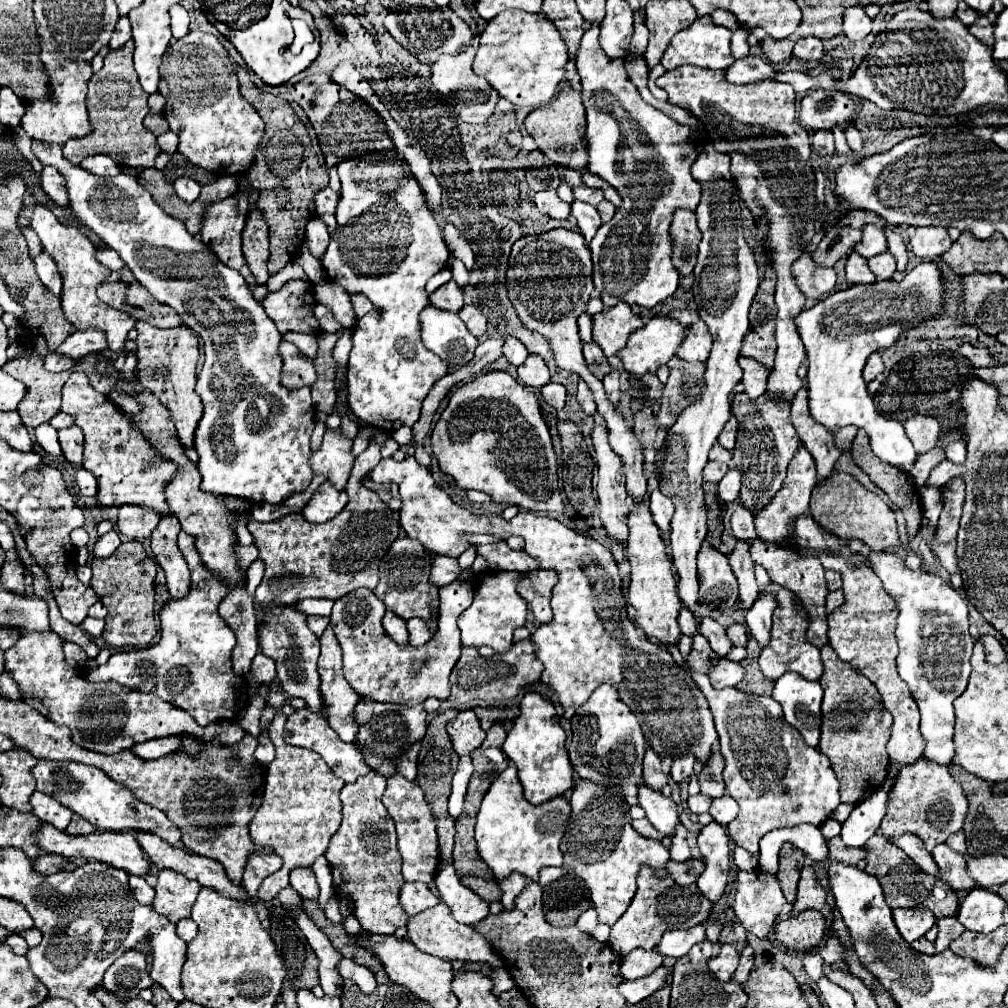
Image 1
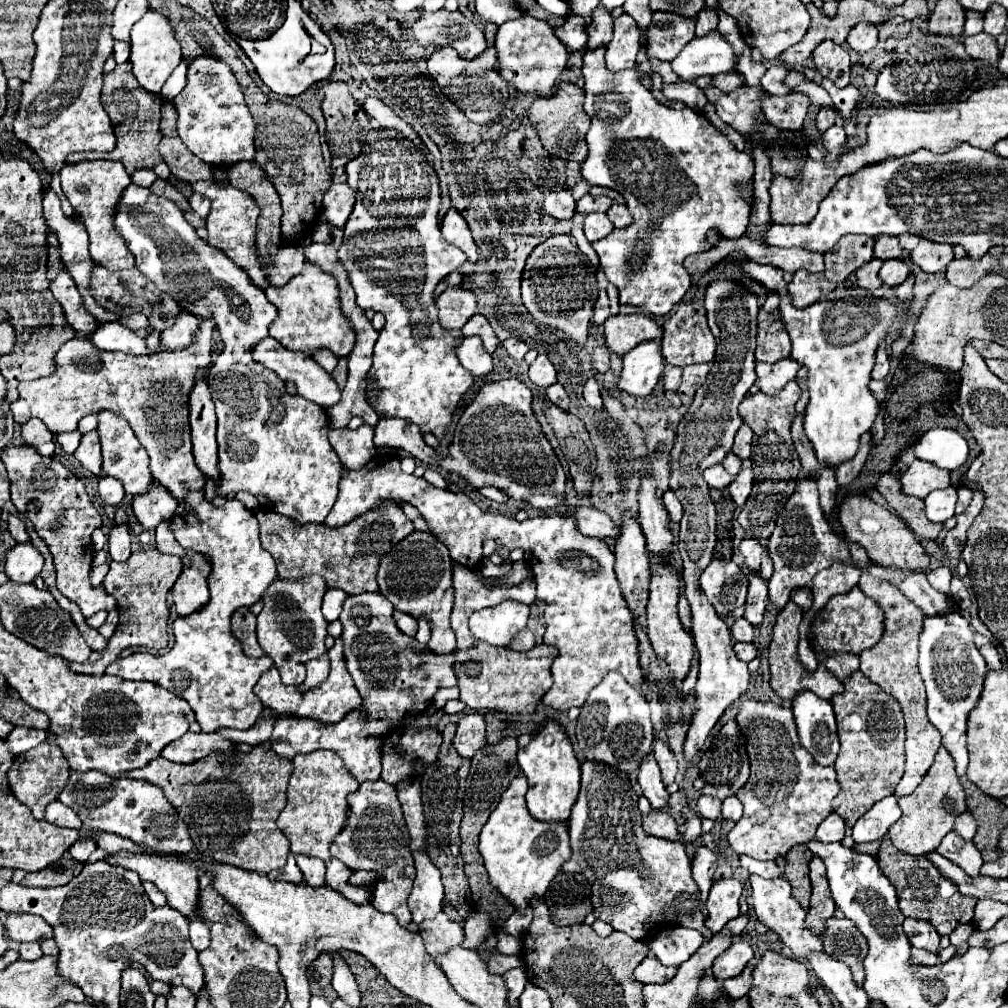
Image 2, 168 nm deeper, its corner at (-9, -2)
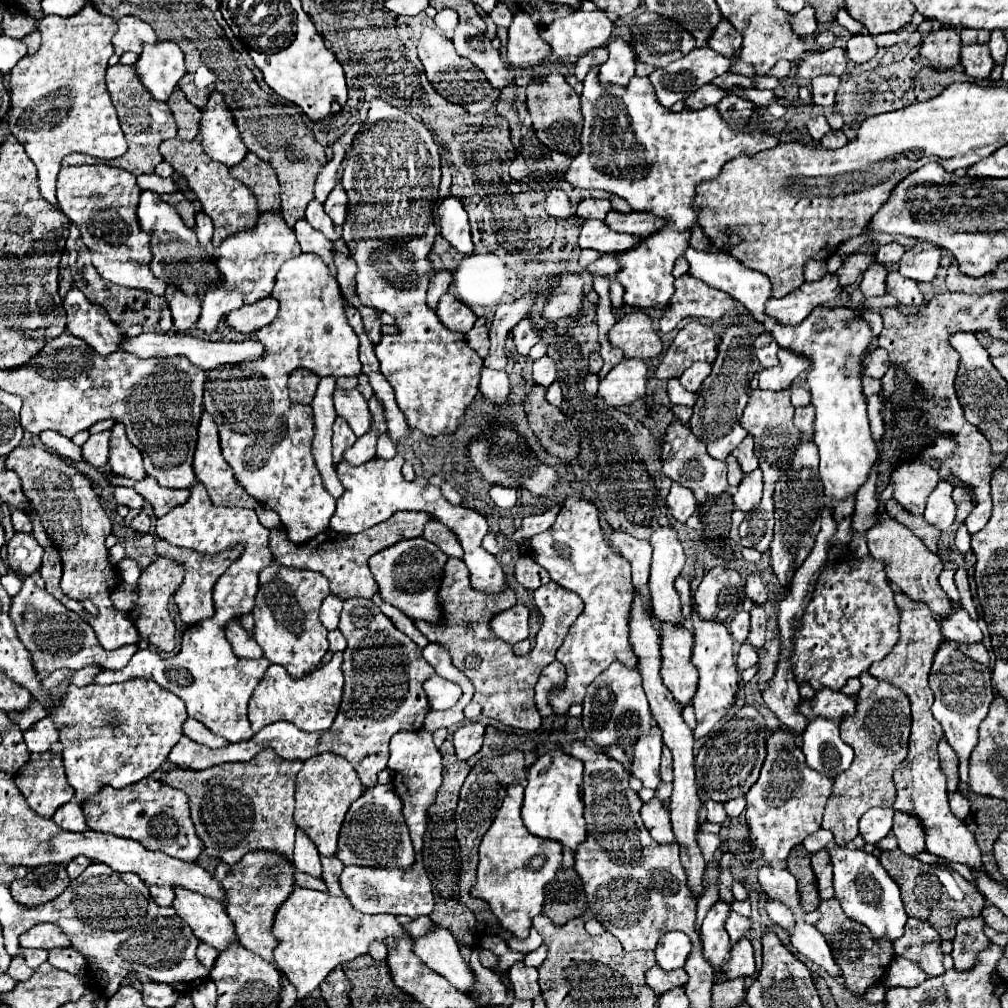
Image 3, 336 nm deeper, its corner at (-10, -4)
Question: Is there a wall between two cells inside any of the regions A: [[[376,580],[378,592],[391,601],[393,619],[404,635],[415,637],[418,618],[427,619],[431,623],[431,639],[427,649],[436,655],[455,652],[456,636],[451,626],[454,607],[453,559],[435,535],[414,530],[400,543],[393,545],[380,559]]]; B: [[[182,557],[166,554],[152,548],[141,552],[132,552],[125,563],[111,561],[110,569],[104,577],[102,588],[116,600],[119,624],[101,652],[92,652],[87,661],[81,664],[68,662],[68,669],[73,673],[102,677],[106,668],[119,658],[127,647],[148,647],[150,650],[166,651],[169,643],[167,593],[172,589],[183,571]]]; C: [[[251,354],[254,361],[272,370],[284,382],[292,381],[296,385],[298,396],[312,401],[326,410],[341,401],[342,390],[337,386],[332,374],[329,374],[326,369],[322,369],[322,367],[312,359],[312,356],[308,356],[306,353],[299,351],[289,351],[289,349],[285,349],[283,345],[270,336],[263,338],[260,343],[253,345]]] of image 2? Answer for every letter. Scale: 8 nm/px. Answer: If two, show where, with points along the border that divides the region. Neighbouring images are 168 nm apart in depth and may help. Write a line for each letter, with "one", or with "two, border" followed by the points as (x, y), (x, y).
A: two, border (394, 610), (403, 610), (417, 618)
B: one
C: one

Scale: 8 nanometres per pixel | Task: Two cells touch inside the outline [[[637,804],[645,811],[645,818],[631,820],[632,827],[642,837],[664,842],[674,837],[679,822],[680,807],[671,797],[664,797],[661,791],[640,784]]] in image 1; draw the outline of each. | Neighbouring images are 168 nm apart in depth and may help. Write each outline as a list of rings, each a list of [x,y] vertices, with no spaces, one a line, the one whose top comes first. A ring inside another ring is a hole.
[[[640,784],[637,794],[637,804],[645,811],[645,818],[652,823],[664,840],[674,837],[679,822],[680,807],[671,797],[664,797],[661,791],[650,789],[646,784]]]
[[[642,818],[639,820],[631,820],[632,827],[642,837],[647,839],[655,839],[656,841],[664,842],[664,838],[660,832],[657,832],[656,828],[652,826],[652,823],[648,821],[648,818]]]

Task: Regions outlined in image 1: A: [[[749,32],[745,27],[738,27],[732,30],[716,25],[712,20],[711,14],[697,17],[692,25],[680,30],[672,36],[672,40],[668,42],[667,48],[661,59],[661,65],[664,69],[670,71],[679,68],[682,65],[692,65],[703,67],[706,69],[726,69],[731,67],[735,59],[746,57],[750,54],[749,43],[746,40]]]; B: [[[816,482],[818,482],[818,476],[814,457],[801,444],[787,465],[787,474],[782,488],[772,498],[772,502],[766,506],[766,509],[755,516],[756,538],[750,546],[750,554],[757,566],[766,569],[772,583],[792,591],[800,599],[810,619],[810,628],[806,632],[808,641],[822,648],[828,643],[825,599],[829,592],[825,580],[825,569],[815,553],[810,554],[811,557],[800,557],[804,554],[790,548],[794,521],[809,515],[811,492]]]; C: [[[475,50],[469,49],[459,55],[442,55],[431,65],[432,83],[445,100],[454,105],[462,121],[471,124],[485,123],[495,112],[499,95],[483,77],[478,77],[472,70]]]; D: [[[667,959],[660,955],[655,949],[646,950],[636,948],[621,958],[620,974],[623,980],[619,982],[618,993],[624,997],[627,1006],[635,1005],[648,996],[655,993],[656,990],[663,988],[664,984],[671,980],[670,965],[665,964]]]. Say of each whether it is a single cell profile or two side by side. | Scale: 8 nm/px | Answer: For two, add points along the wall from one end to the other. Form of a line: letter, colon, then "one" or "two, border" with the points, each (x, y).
A: two, border (733, 32), (730, 38), (730, 50), (735, 58)
B: two, border (755, 539), (758, 538), (774, 545), (789, 547)
C: one
D: two, border (664, 964), (645, 976), (634, 979), (625, 978), (623, 980)

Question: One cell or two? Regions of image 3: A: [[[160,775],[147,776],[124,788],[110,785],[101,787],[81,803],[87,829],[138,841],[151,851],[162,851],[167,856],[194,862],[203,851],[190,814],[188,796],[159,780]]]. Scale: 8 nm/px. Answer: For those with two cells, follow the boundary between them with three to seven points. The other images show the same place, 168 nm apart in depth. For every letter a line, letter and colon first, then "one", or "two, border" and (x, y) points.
A: one

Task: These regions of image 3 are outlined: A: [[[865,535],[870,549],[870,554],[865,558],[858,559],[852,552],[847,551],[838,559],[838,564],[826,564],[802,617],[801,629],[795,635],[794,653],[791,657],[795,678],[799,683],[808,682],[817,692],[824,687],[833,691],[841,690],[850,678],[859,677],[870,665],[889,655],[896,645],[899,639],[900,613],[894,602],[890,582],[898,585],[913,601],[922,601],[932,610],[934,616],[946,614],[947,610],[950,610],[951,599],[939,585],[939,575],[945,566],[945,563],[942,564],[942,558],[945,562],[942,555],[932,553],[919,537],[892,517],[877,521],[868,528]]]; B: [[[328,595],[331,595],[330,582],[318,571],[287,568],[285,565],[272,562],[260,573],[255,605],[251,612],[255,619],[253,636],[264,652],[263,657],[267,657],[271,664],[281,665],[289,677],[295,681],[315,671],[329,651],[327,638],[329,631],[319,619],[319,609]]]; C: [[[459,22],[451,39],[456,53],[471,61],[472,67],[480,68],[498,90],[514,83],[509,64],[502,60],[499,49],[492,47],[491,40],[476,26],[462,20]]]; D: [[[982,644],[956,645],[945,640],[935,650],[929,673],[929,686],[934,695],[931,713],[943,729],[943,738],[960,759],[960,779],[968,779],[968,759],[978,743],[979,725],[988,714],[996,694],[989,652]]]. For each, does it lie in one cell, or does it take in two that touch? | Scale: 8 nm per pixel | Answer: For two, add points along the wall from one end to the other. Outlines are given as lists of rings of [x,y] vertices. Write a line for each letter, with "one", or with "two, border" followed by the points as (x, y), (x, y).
A: two, border (869, 555), (872, 555), (884, 564), (883, 569), (889, 582)
B: one
C: one
D: two, border (958, 645), (964, 653), (991, 668)

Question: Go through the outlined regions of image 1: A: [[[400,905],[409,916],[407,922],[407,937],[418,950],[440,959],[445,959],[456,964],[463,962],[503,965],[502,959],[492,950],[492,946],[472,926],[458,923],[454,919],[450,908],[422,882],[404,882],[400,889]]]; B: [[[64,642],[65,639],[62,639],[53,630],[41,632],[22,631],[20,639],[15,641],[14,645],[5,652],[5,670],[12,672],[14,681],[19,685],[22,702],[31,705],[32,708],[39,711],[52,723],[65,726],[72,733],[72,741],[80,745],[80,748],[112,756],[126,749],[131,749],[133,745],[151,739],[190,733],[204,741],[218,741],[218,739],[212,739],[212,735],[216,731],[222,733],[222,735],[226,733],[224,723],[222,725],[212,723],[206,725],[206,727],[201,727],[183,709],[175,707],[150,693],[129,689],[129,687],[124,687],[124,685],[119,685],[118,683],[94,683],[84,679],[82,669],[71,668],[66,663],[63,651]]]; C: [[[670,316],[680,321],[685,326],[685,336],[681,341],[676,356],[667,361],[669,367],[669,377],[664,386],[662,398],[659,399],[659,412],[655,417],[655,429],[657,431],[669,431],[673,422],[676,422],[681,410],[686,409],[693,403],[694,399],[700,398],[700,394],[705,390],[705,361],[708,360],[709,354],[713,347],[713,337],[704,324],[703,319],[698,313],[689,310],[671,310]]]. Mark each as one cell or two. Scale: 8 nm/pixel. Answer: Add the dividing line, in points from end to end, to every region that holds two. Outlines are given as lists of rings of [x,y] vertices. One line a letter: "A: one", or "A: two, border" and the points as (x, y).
A: two, border (441, 902), (425, 909), (409, 917)
B: one
C: two, border (676, 356), (689, 361), (704, 362)

